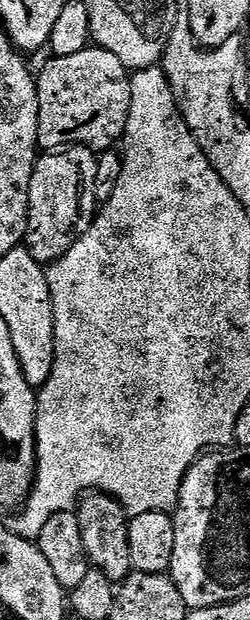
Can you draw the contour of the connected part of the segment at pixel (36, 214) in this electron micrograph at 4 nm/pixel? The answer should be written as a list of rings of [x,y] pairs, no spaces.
[[[67,146],[61,150],[43,151],[35,159],[26,195],[24,246],[32,258],[43,266],[53,264],[70,247],[80,228],[78,219],[82,216],[82,208],[88,207],[94,200],[94,179],[98,176],[98,160],[94,157],[94,151],[90,146]]]

